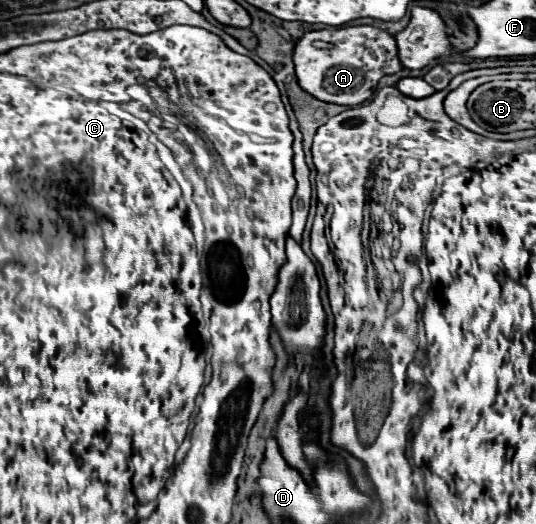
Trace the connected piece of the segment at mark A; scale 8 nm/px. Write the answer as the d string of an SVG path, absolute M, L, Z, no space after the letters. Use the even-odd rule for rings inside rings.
M346 26L308 32L306 36L302 36L302 40L298 40L294 48L294 66L298 84L306 92L310 92L322 102L334 102L344 106L362 104L374 94L382 76L396 74L402 70L396 40L388 32L372 26ZM314 40L324 40L334 46L330 50L318 50L312 46Z

